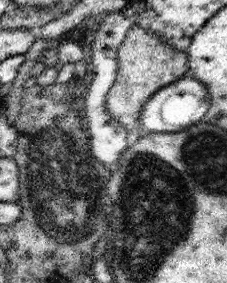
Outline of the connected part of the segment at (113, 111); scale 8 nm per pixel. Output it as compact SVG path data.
M132 25L117 52L117 61L119 64L117 79L108 91L106 108L109 110L108 114L129 133L137 131L142 136L144 130L141 130L140 116L143 106L155 91L189 74L188 53L173 49L173 46L167 45L150 29Z

